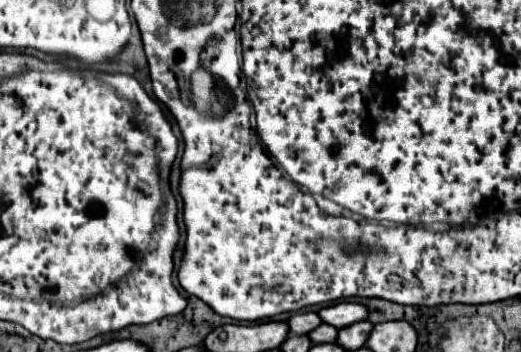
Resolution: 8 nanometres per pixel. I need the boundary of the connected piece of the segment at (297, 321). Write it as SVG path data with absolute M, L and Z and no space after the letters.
M297 312L289 318L289 330L291 334L309 334L321 322L321 316L315 312Z

